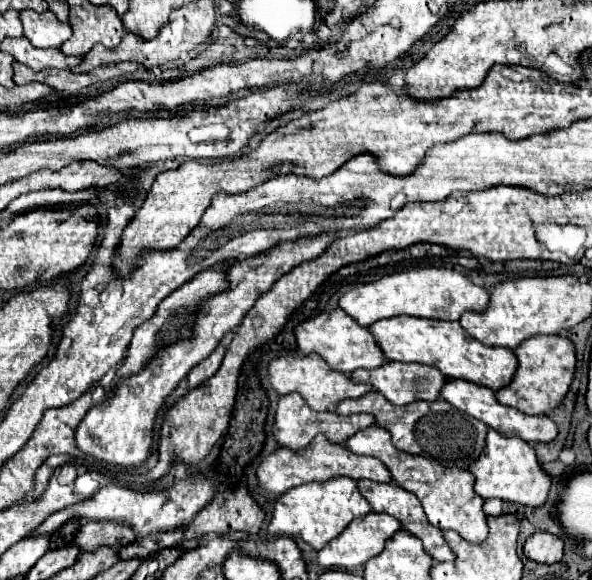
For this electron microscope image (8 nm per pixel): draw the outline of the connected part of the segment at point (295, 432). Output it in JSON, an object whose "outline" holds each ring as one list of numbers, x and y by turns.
{"outline":[[288,393,288,395,282,395,278,399,278,409,276,409,274,425,272,425,272,435,278,441,278,445,282,445,282,447,304,449,304,447,308,447,308,443,318,433,322,433,332,443,344,443,346,437,350,437,356,431,366,429,370,425,374,425,374,417,370,417,366,413,362,413,362,415,350,415,350,417,342,417,342,415,336,415,332,411,318,413,318,411,312,411,298,393]]}

